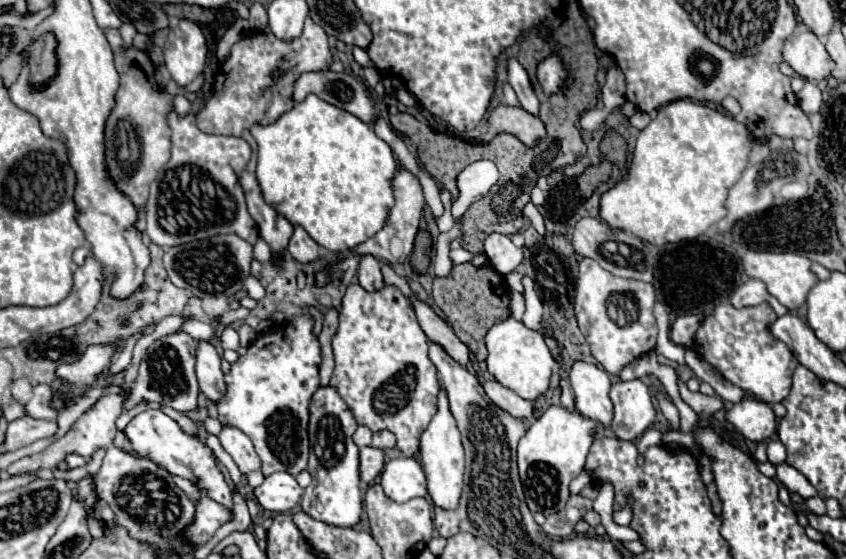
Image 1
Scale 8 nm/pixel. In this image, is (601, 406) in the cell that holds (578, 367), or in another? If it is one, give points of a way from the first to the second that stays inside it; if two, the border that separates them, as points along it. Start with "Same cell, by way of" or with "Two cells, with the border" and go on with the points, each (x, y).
Same cell, by way of (597, 404)

